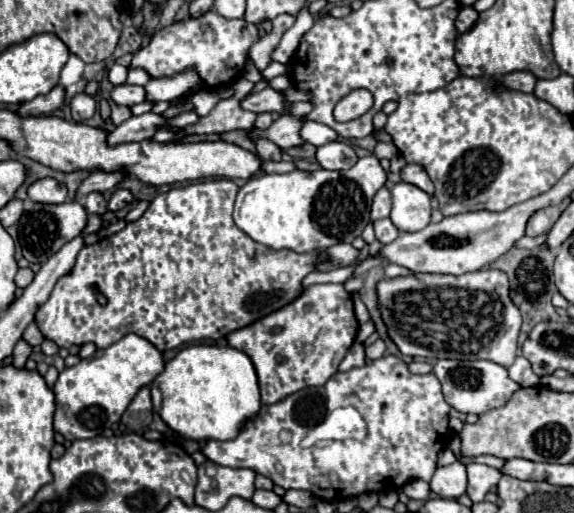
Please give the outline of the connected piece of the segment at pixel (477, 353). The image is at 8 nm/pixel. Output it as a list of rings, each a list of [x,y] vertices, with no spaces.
[[[479,269],[465,275],[415,273],[407,277],[383,279],[377,283],[377,301],[383,323],[391,341],[403,355],[427,359],[487,359],[503,367],[513,365],[517,353],[517,335],[521,329],[521,313],[509,297],[509,279],[499,269]]]

